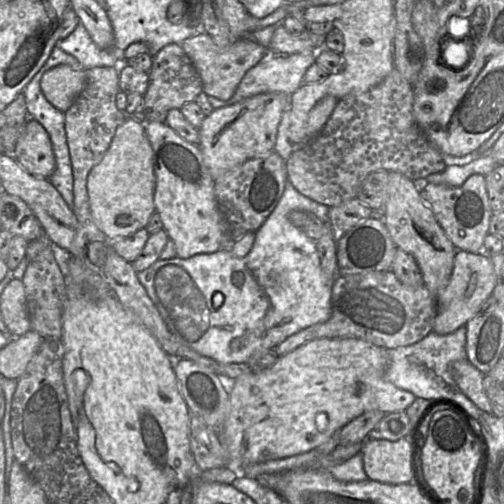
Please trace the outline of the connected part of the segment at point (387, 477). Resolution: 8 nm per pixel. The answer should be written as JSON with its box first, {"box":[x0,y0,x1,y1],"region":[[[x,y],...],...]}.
{"box":[359,435,411,484],"region":[[[411,435],[397,441],[366,439],[361,444],[359,453],[368,479],[388,484],[411,482]]]}

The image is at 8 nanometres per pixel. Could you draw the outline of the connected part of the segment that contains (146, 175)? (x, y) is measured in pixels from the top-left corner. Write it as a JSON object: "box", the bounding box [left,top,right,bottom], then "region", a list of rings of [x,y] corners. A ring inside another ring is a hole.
{"box":[87,117,156,241],"region":[[[126,117],[117,128],[103,159],[93,167],[87,180],[89,207],[98,229],[109,241],[126,238],[145,228],[156,212],[154,153],[144,123]]]}

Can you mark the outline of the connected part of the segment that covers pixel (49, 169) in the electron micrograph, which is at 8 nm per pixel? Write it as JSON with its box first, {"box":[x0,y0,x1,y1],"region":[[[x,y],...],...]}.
{"box":[12,117,55,179],"region":[[[30,117],[22,127],[12,156],[27,172],[37,177],[48,179],[55,170],[50,136],[39,122]]]}

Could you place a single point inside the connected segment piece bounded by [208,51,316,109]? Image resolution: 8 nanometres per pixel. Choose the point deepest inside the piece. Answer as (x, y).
(284, 73)

